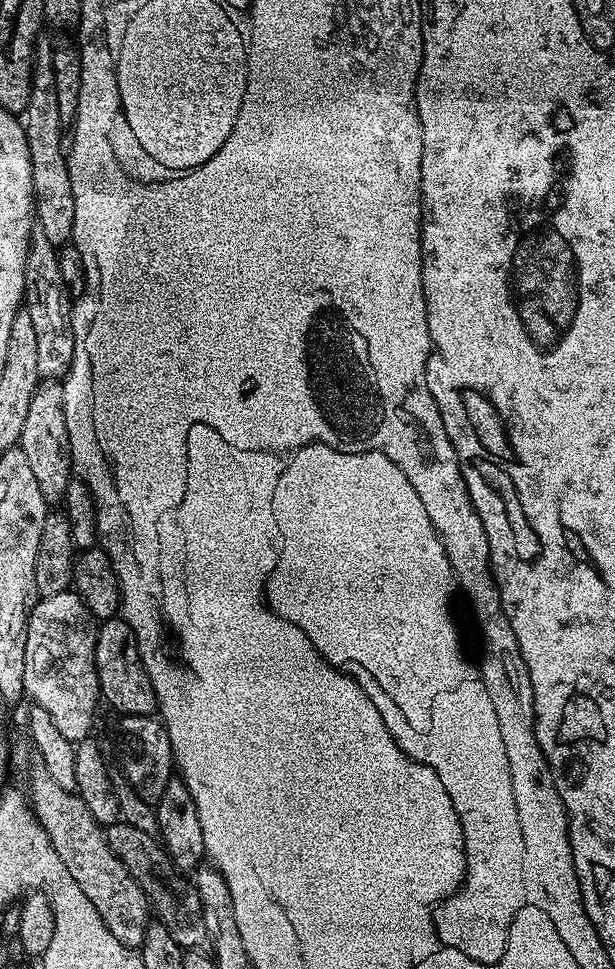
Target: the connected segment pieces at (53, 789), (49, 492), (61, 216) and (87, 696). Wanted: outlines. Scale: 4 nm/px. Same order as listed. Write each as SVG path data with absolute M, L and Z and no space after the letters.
M36 766L32 772L32 796L34 815L40 821L40 827L47 833L48 843L52 845L53 852L58 854L58 858L62 858L66 870L70 870L70 878L74 878L74 882L82 886L82 894L86 894L86 898L94 902L94 910L98 910L110 934L114 934L114 938L118 938L118 942L122 942L128 948L139 949L146 938L146 930L150 923L149 900L139 888L138 882L127 872L126 866L111 852L107 844L105 829L94 818L94 814L90 814L84 799L76 792L62 790L62 786L58 786L58 782L54 782L54 778L50 778L50 774L42 766Z
M41 379L39 386L34 390L30 414L26 414L26 426L22 426L18 446L26 450L26 458L30 458L34 478L38 478L38 486L42 486L44 499L49 502L63 501L68 486L74 480L74 465L70 438L66 430L64 385L59 379Z
M40 38L36 41L33 58L33 90L30 102L22 113L22 123L28 133L32 148L32 177L34 178L34 216L38 227L57 246L64 246L72 239L74 230L74 186L70 182L68 153L66 151L66 126L58 114L58 86L54 83L53 41Z
M75 590L56 593L53 596L41 595L32 613L28 616L28 633L26 634L26 674L24 691L32 704L42 706L50 714L54 726L62 733L62 738L79 742L89 739L92 719L96 716L96 703L101 703L100 682L94 654L96 650L96 629L98 621L86 606L86 602Z

